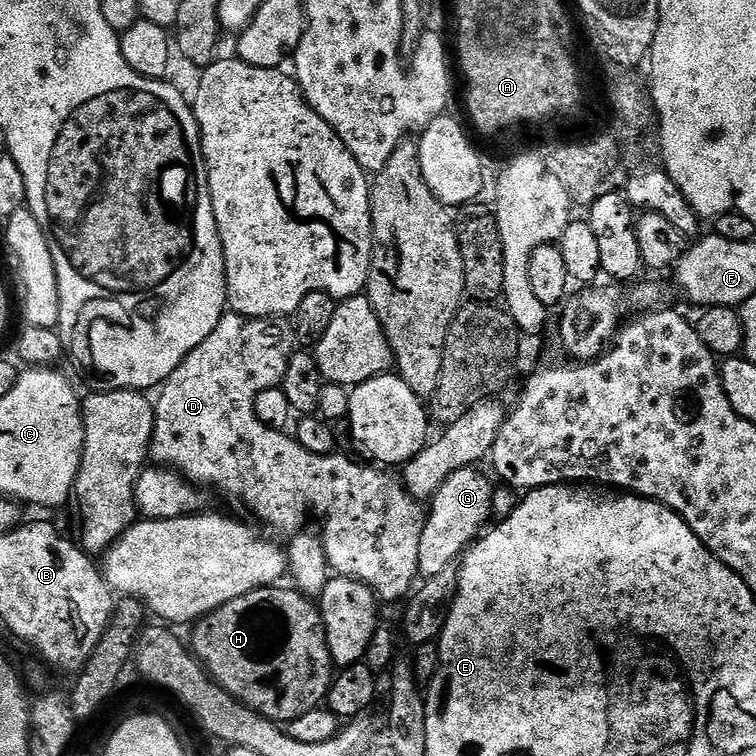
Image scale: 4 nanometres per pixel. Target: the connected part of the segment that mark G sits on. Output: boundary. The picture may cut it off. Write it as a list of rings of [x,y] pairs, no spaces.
[[[476,466],[454,470],[454,474],[450,474],[450,478],[447,478],[441,489],[432,496],[422,530],[422,542],[418,542],[418,570],[424,580],[440,574],[446,566],[456,564],[485,531],[489,523],[487,520],[493,519],[494,484],[491,479],[488,481],[480,470]]]

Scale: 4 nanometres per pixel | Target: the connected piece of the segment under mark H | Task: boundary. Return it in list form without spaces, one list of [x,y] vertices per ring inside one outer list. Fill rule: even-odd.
[[[282,587],[256,589],[242,598],[234,598],[234,602],[226,602],[226,606],[195,625],[190,648],[208,675],[235,700],[270,721],[291,722],[325,703],[334,665],[319,607],[291,587]]]

